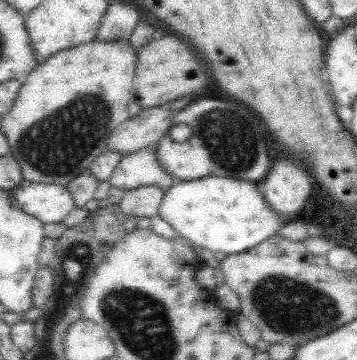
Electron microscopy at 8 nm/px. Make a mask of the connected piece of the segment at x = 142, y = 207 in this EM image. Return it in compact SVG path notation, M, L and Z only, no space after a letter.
M141 186L134 190L125 191L123 199L118 204L118 214L151 219L158 216L159 204L164 198L165 191L159 186Z

